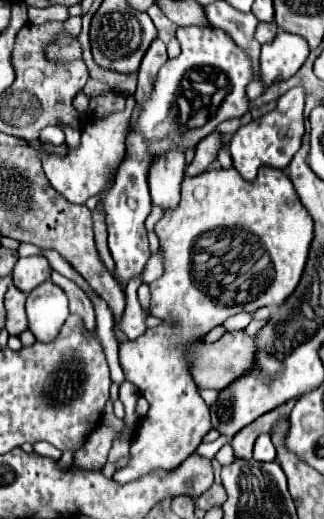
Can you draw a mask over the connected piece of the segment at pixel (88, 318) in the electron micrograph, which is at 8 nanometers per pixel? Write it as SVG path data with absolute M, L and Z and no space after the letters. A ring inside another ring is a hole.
M53 272L51 280L67 294L67 298L69 298L69 312L81 316L81 322L83 322L85 330L89 334L93 334L95 332L95 312L93 312L93 304L85 296L85 292L73 280L61 276L59 272Z

